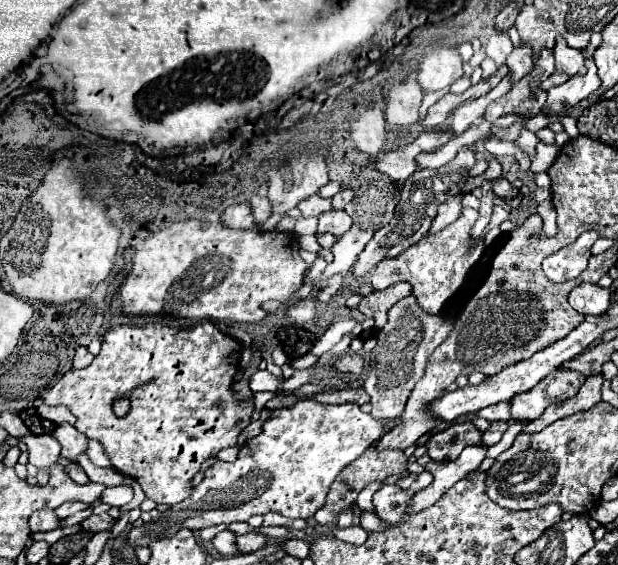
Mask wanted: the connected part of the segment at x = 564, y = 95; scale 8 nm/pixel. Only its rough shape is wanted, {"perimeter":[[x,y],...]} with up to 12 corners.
{"perimeter":[[597,67],[547,91],[545,115],[559,117],[599,89]]}

